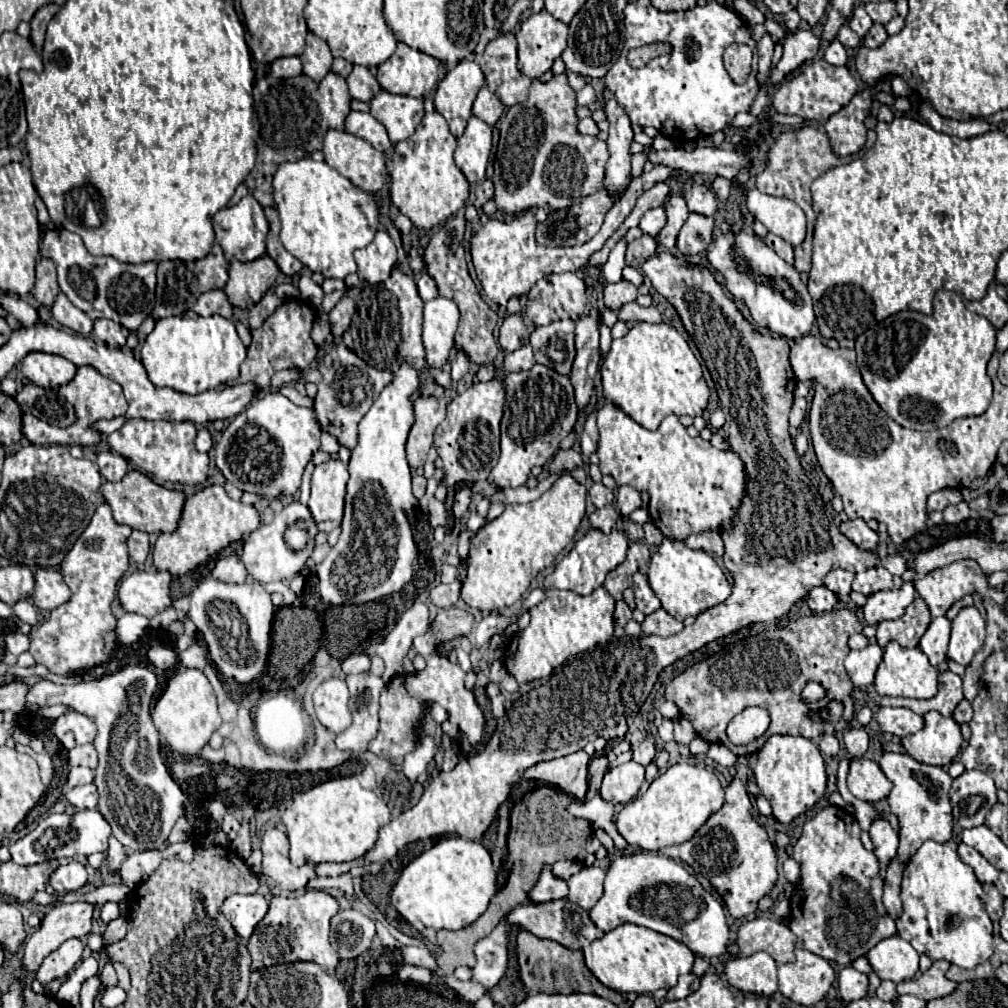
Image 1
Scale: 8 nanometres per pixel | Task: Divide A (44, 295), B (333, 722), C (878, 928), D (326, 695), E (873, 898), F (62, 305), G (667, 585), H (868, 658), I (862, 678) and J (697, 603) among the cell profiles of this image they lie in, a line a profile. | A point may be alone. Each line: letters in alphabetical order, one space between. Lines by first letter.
A
B D
C E
F
G J
H I

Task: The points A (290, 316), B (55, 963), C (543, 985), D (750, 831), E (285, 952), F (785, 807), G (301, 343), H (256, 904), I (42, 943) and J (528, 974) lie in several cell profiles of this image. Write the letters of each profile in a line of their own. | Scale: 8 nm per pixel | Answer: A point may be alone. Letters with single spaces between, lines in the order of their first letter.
A G
B
C J
D
E
F
H
I

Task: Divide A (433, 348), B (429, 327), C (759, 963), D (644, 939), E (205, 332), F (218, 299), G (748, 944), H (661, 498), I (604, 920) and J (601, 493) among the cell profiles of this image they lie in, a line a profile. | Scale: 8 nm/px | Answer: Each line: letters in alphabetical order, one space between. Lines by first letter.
A B
C
D
E
F
G
H
I
J

